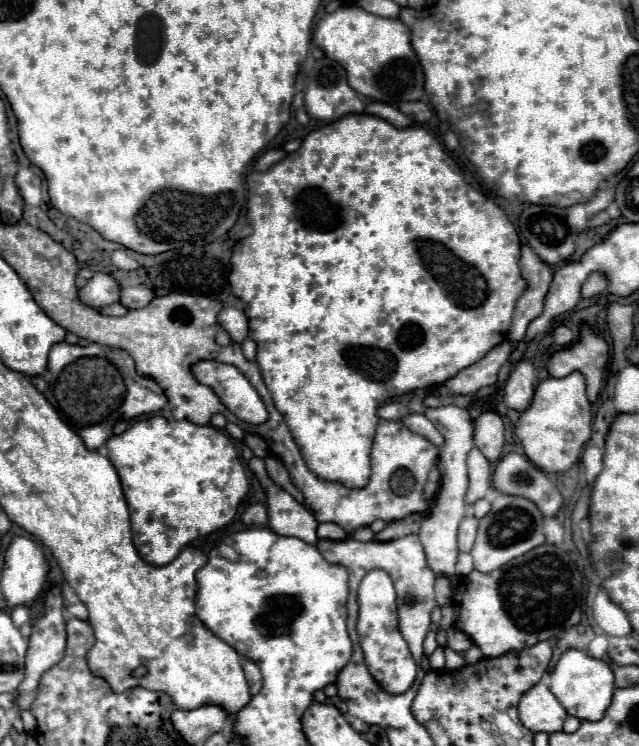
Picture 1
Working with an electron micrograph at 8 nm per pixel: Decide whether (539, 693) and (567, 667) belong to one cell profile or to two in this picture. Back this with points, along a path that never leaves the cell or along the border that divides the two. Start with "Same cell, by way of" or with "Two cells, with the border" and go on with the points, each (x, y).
Two cells, with the border (547, 682), (552, 694), (556, 696), (558, 702), (566, 709), (567, 715)

